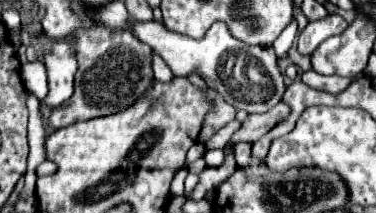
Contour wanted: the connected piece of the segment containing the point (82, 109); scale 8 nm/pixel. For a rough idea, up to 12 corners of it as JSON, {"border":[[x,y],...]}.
{"border":[[76,31],[76,89],[50,129],[112,115],[150,85],[130,31]]}

